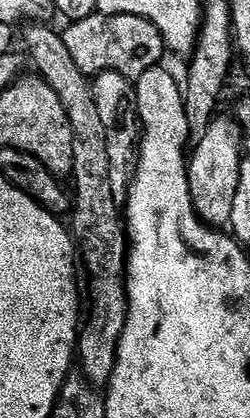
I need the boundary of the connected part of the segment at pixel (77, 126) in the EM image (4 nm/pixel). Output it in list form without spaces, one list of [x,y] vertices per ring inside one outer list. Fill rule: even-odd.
[[[30,23],[29,28],[25,32],[25,48],[24,51],[27,53],[27,60],[30,65],[33,64],[35,67],[36,75],[40,76],[42,80],[47,82],[47,86],[51,86],[51,90],[55,90],[55,94],[59,94],[59,102],[63,102],[63,110],[67,110],[67,118],[71,122],[71,134],[73,135],[73,145],[75,146],[75,162],[73,163],[73,174],[71,177],[71,188],[75,195],[72,197],[72,212],[73,224],[71,223],[71,235],[74,241],[79,242],[79,256],[83,261],[83,268],[89,271],[89,288],[93,291],[93,313],[89,316],[89,321],[84,321],[83,327],[80,329],[77,337],[77,351],[75,353],[76,359],[79,361],[79,372],[80,375],[84,376],[90,384],[94,386],[105,386],[108,385],[111,374],[115,370],[115,362],[117,361],[117,351],[119,350],[119,342],[121,341],[121,335],[123,334],[123,326],[127,322],[127,314],[129,313],[129,295],[125,289],[125,277],[127,275],[127,224],[123,219],[123,208],[119,205],[119,198],[115,194],[115,190],[111,190],[111,158],[107,158],[107,130],[103,126],[103,121],[99,115],[99,106],[95,106],[95,94],[93,93],[93,85],[90,77],[83,74],[83,70],[79,70],[79,66],[75,66],[75,61],[72,60],[71,54],[67,50],[67,42],[65,41],[64,35],[60,31],[56,32],[55,27],[50,26],[48,23]]]

